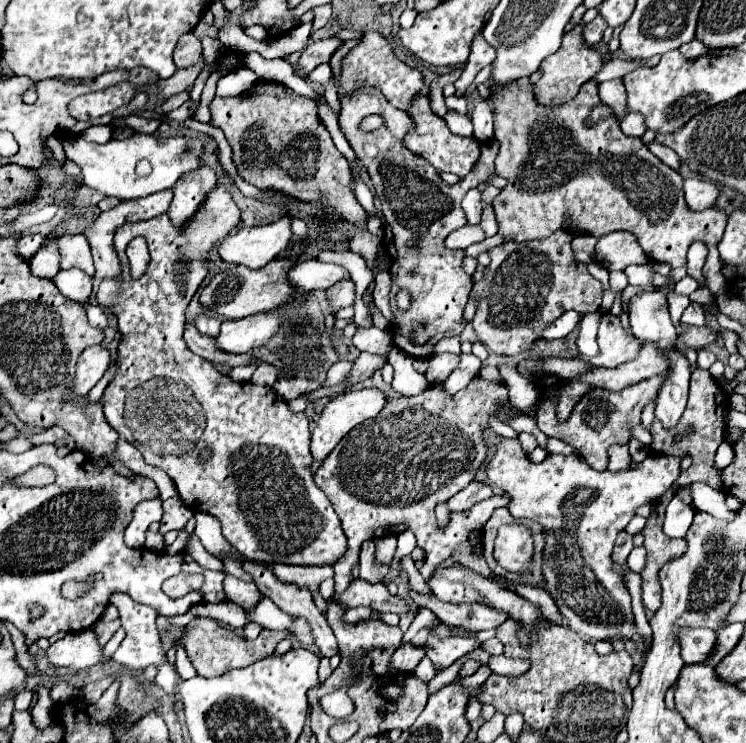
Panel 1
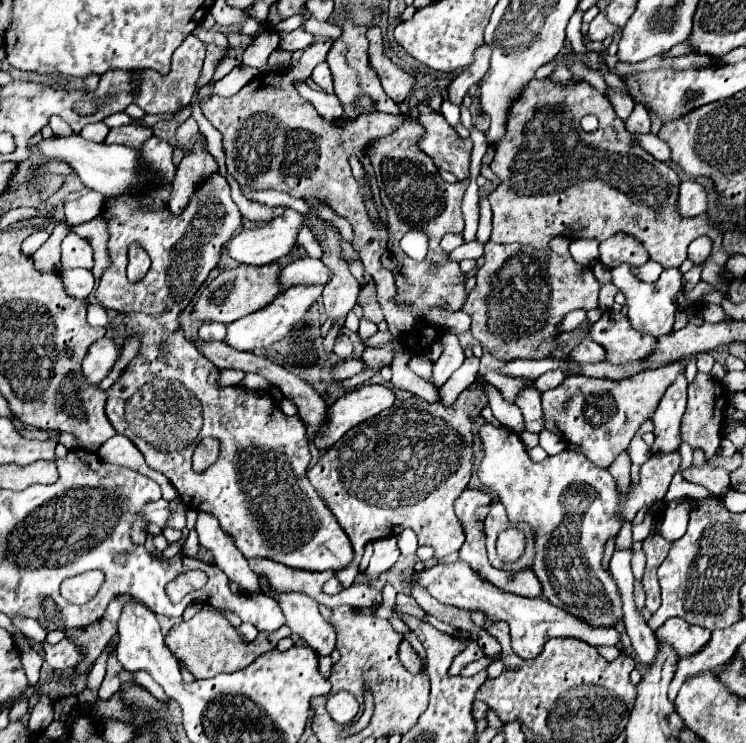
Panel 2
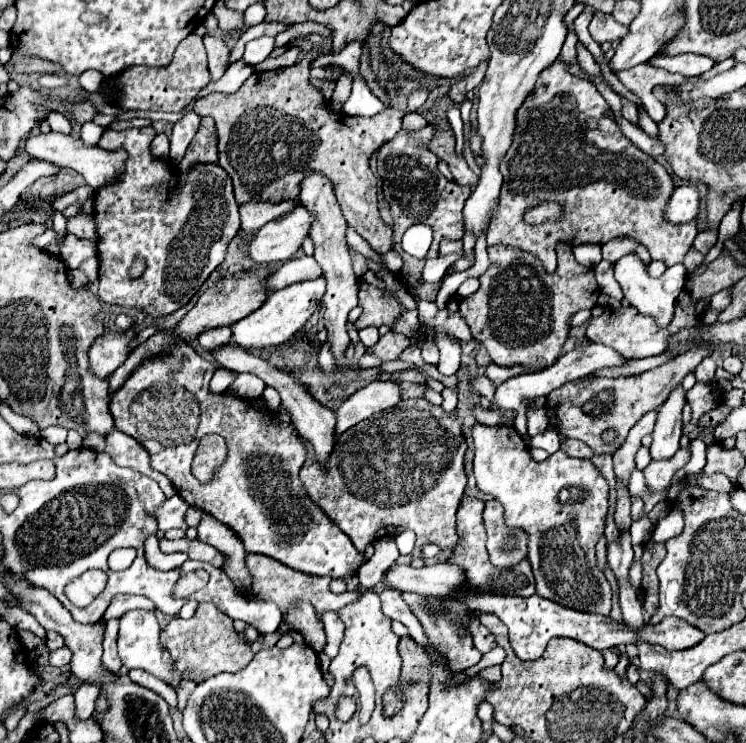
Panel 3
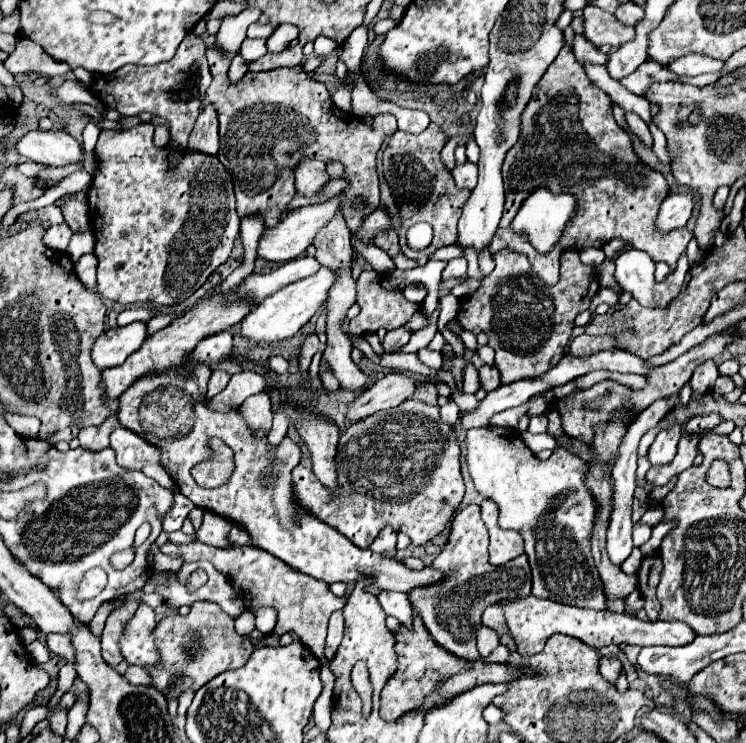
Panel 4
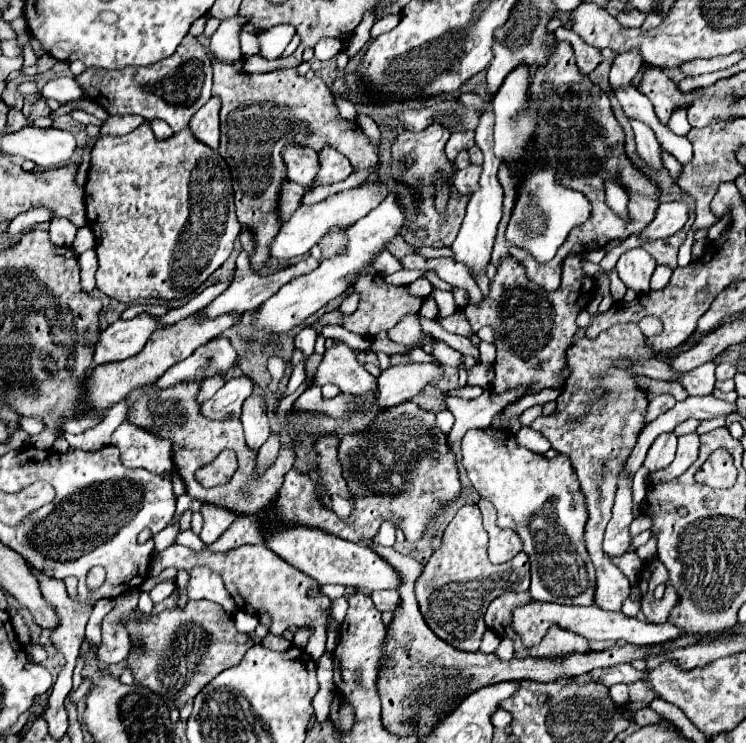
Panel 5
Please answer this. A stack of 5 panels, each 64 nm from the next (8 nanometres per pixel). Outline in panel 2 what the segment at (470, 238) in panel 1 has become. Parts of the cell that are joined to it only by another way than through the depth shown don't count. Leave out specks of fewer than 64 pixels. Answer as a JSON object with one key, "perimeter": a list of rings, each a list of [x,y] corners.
{"perimeter":[[[446,234],[440,242],[441,247],[446,252],[452,252],[454,248],[458,248],[462,244],[464,244],[462,234]]]}

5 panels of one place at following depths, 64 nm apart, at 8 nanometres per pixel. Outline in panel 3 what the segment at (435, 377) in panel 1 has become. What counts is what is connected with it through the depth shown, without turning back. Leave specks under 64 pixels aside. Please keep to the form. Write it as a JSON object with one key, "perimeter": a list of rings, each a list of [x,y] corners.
{"perimeter":[[[436,334],[434,342],[440,348],[440,362],[436,368],[446,376],[456,374],[456,370],[460,366],[460,346],[454,344],[446,334]]]}

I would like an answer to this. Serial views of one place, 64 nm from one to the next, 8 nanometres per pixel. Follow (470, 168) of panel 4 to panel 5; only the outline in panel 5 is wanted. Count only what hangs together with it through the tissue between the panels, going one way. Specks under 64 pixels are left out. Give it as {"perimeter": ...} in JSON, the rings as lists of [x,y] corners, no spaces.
{"perimeter":[[[470,164],[464,170],[458,170],[456,172],[456,180],[454,180],[454,184],[456,184],[454,188],[458,190],[458,194],[472,196],[472,192],[476,192],[480,188],[480,184],[478,184],[480,172],[482,172],[482,168],[480,166],[474,166],[474,164]]]}

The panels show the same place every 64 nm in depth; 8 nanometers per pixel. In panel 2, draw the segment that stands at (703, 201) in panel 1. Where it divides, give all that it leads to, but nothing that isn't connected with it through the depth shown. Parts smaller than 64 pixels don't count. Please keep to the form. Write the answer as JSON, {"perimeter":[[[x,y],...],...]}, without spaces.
{"perimeter":[[[686,180],[680,184],[680,192],[678,192],[678,216],[682,218],[692,218],[698,214],[706,212],[706,192],[704,188],[694,182],[694,180]]]}

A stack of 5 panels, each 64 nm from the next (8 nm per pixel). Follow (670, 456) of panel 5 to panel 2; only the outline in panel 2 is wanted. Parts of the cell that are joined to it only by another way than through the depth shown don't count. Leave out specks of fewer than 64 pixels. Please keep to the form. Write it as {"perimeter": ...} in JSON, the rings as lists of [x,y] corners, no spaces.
{"perimeter":[[[684,374],[676,378],[676,382],[666,390],[664,398],[660,400],[652,422],[654,422],[654,444],[652,454],[670,454],[676,452],[680,446],[680,420],[686,408],[686,388],[688,382]]]}

